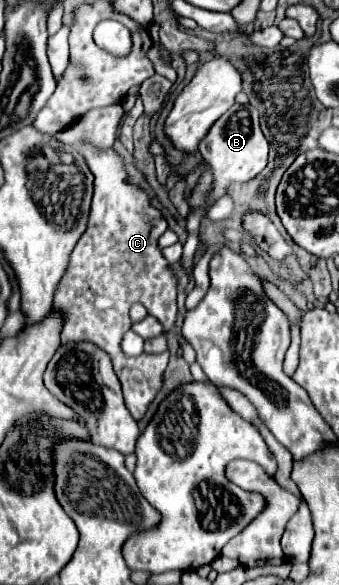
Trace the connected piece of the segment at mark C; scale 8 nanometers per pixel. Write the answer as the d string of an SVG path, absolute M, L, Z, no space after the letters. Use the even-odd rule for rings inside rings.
M82 145L80 153L94 173L92 211L88 227L70 253L68 269L54 293L54 307L66 315L62 343L88 339L112 357L114 371L122 383L126 407L138 421L162 387L168 351L160 355L142 353L140 357L126 357L120 351L120 341L132 325L128 309L136 301L140 301L166 331L174 327L176 279L158 247L158 237L168 229L168 225L162 213L150 205L148 195L140 187L126 183L124 163L114 149L100 151L90 145Z

